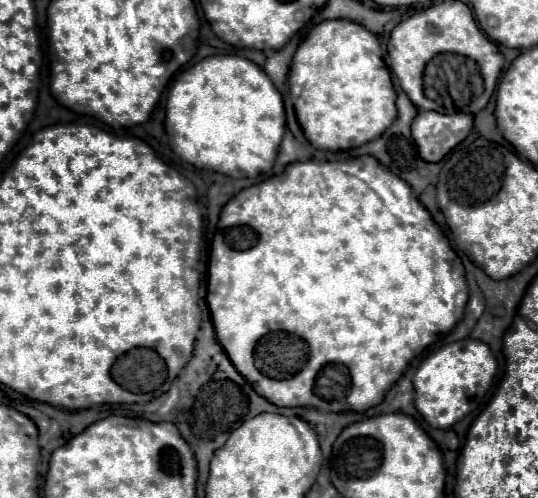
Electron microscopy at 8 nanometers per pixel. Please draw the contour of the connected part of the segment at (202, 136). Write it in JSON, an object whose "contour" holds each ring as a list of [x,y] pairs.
{"contour":[[[213,55],[175,77],[167,97],[165,131],[169,135],[171,149],[183,161],[201,169],[207,167],[219,171],[229,177],[257,177],[273,169],[285,131],[283,99],[273,81],[253,61],[239,55]]]}

